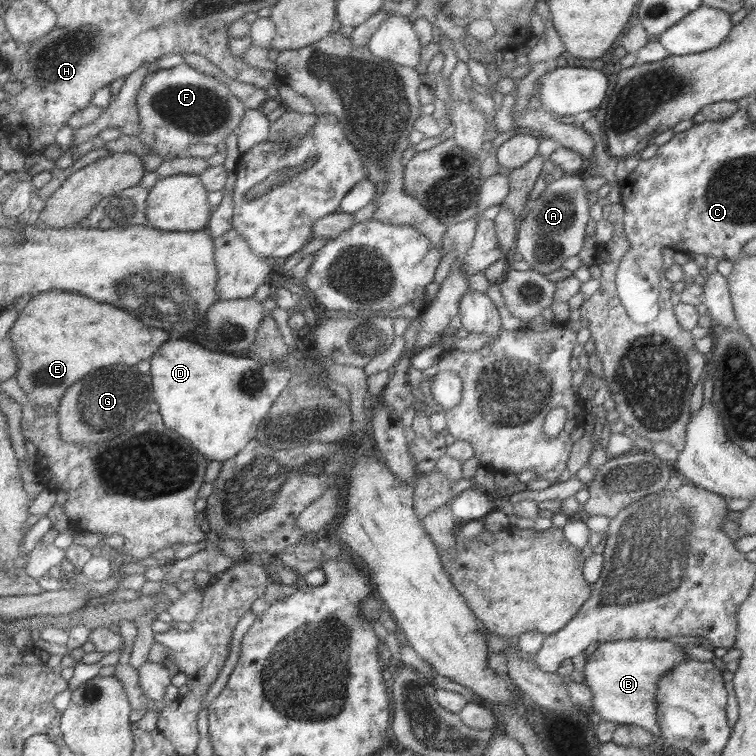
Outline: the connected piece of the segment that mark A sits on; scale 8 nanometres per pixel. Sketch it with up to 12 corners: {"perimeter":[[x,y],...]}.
{"perimeter":[[579,173],[553,180],[517,222],[542,275],[575,256],[591,219]]}

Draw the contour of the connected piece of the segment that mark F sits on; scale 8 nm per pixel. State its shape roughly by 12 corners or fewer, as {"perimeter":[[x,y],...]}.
{"perimeter":[[186,62],[151,72],[138,138],[163,161],[224,143],[247,113]]}

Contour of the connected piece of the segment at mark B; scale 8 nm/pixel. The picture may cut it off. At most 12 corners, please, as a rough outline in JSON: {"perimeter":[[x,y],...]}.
{"perimeter":[[667,639],[586,656],[588,712],[656,737],[657,681],[689,656]]}

